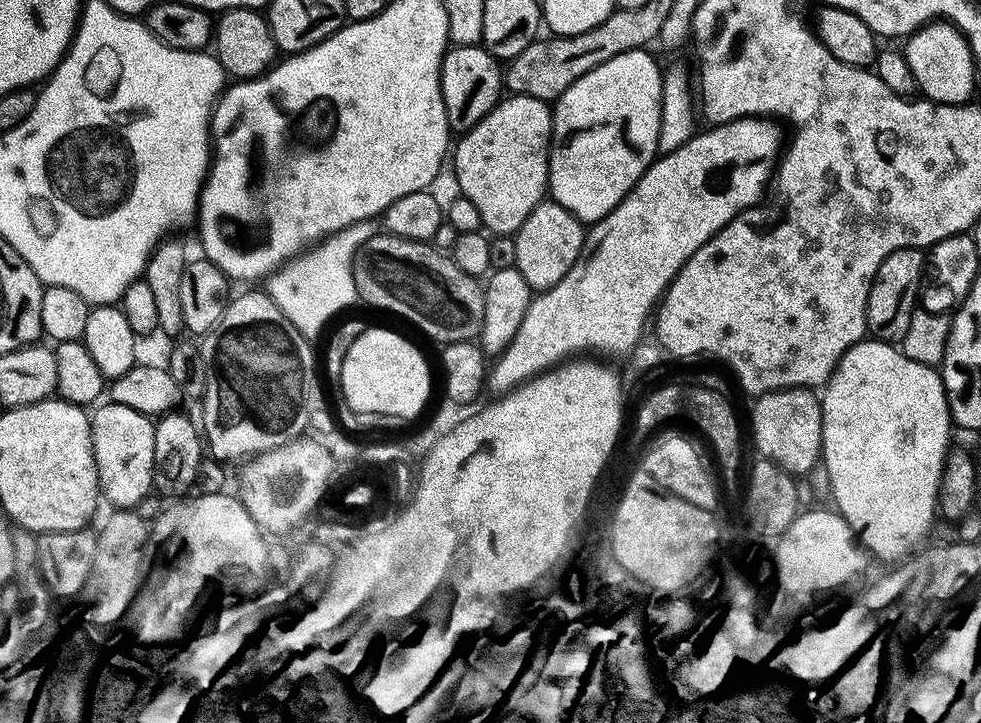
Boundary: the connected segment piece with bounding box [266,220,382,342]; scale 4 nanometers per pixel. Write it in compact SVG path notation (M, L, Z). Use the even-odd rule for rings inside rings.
M376 220L355 224L268 277L267 295L310 342L315 341L315 336L323 334L324 327L335 316L342 315L347 308L358 304L360 291L356 289L356 262L364 247L381 232L381 225Z

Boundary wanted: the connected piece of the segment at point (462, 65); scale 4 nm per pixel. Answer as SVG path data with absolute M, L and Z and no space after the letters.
M456 46L444 58L440 85L448 115L448 127L453 133L474 130L500 105L504 92L504 72L501 61L495 60L483 46Z

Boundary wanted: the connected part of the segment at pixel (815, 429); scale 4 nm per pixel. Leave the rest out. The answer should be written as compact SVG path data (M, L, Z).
M788 388L784 392L771 392L765 396L759 397L755 401L756 409L752 412L752 432L750 428L750 436L756 439L756 448L760 451L759 455L765 460L771 460L773 464L777 464L783 472L788 472L794 477L804 478L817 470L824 455L824 406L821 397L815 391L806 388Z

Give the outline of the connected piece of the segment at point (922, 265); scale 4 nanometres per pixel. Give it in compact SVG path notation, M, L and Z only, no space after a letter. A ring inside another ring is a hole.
M923 249L900 250L886 258L878 270L868 303L868 333L873 339L893 346L901 345L905 340L913 314L918 309L926 267L927 255Z

